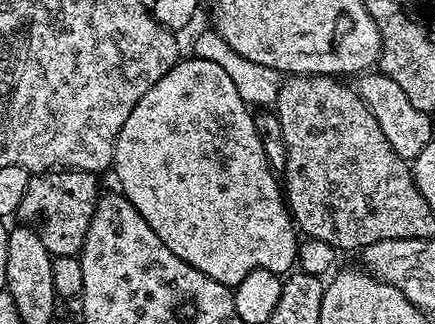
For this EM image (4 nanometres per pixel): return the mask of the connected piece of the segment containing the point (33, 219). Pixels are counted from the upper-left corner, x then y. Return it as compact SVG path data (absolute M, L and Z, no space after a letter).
M53 169L33 174L26 185L26 197L22 197L22 205L18 212L21 224L30 226L38 237L42 237L42 245L52 256L79 256L82 245L86 241L86 233L90 229L90 221L94 217L96 200L102 194L102 188L96 184L97 176L90 171L73 171L71 169Z

